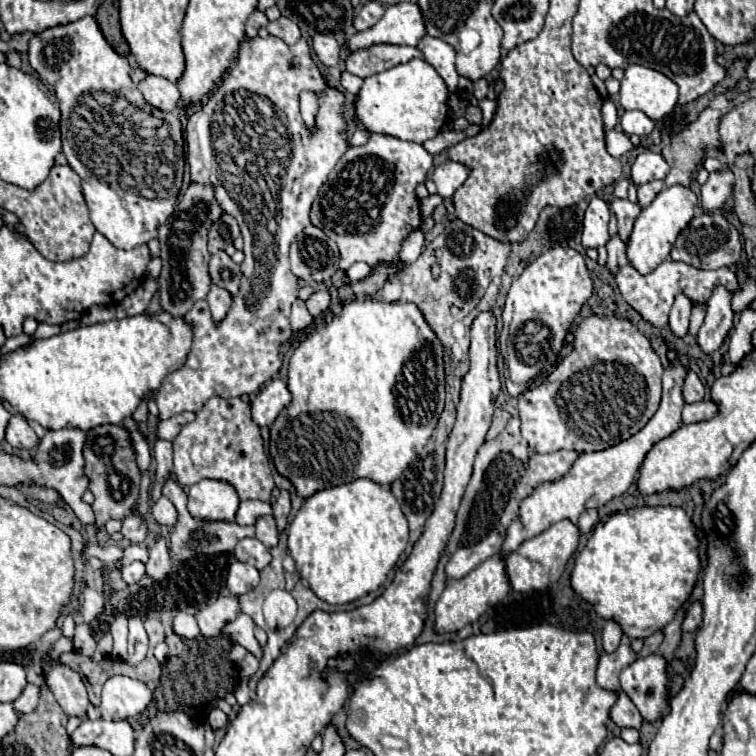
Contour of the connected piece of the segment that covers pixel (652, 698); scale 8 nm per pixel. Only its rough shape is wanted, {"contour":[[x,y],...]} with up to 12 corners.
{"contour":[[652,653],[620,673],[644,721],[670,711],[668,661]]}

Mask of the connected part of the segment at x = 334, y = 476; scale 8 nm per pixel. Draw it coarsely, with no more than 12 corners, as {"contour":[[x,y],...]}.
{"contour":[[346,303],[270,427],[304,499],[390,485],[444,409],[418,305]]}

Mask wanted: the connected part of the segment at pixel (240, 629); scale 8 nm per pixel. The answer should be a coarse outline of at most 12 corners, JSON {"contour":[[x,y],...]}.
{"contour":[[240,613],[224,627],[230,639],[258,659],[262,649],[254,639],[254,621]]}

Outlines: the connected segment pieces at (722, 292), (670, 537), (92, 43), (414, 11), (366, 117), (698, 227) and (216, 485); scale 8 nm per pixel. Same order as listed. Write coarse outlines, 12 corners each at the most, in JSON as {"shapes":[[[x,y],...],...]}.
{"shapes":[[[716,285],[698,345],[714,353],[734,325],[734,291]],[[682,507],[602,519],[574,591],[630,639],[662,631],[700,575]],[[94,17],[32,35],[94,227],[146,245],[184,175]],[[400,1],[348,51],[376,43],[418,45],[426,35],[418,3]],[[428,61],[366,77],[356,117],[370,133],[424,143],[450,119]],[[700,213],[672,259],[698,269],[732,267],[740,231],[722,213]],[[202,479],[188,489],[188,509],[202,521],[234,521],[232,485]]]}

